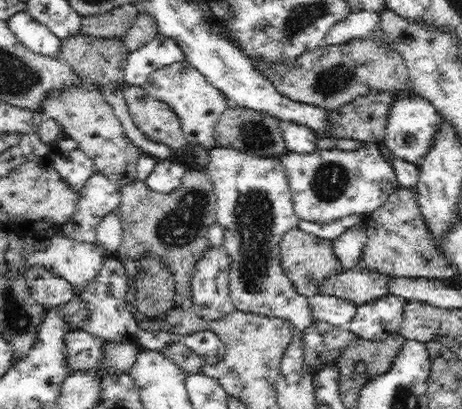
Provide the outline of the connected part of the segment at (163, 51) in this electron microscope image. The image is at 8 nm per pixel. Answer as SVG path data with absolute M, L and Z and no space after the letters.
M158 33L140 49L129 52L123 82L130 86L142 86L153 71L176 62L186 62L182 48L175 39Z

